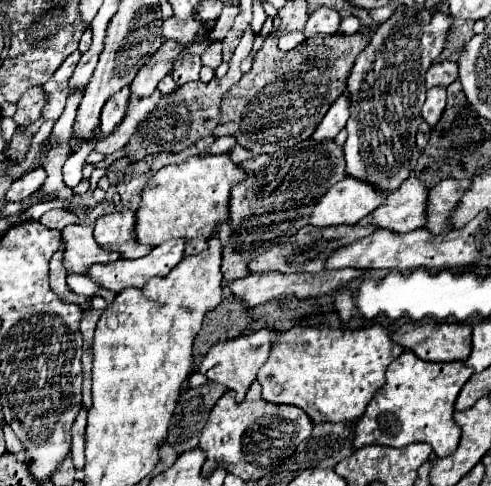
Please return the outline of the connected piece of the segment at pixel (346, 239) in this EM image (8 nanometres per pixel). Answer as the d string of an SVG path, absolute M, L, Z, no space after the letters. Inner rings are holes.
M308 224L308 226L300 228L286 244L274 246L268 252L260 254L258 258L250 260L248 270L252 274L254 272L268 272L268 270L282 272L282 274L294 274L294 272L312 272L314 274L314 272L320 272L324 268L326 258L334 250L338 250L342 246L348 246L350 242L356 242L356 240L360 240L364 236L370 236L372 232L376 232L374 226L356 226L356 224L354 226L346 226L346 224L342 224L338 228L310 228L310 224Z

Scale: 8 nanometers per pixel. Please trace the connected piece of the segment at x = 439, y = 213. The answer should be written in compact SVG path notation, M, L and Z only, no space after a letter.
M442 180L436 188L430 190L426 202L426 230L432 234L448 232L448 218L454 206L460 202L460 196L470 188L470 180Z

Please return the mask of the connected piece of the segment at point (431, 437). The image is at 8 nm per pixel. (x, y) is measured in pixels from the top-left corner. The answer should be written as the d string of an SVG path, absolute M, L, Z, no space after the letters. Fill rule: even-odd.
M410 350L402 352L388 366L386 386L374 396L364 416L358 420L354 432L354 448L368 444L404 448L414 442L426 442L434 448L438 458L454 454L462 434L454 422L454 404L462 386L470 380L472 374L474 370L464 362L426 362Z

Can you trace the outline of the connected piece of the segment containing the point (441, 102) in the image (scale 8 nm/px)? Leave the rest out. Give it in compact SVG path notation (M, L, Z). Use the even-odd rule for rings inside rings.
M432 88L428 90L428 98L422 106L422 118L434 128L446 108L446 88Z

